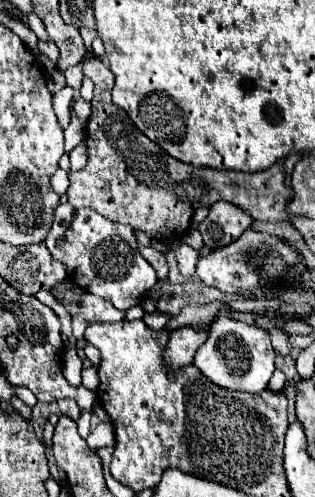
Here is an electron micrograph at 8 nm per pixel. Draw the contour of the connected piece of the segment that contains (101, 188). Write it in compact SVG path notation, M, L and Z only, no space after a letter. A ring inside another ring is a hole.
M97 58L85 62L83 66L83 74L89 76L95 84L95 94L93 94L93 112L89 116L89 140L87 140L87 166L79 172L71 172L69 174L69 190L67 190L67 198L69 204L75 208L93 208L95 212L99 212L101 216L113 220L113 222L121 222L121 224L129 224L133 226L135 232L143 232L149 238L169 238L169 236L183 236L189 226L191 226L191 218L195 214L197 208L201 206L211 206L217 200L227 200L233 202L237 206L241 206L243 210L247 210L253 220L265 220L265 222L279 222L279 220L291 220L289 216L285 216L285 206L293 196L293 190L287 188L285 182L285 160L275 162L271 168L263 170L263 172L253 172L253 174L243 174L241 172L233 172L233 170L209 170L209 168L195 168L189 166L185 162L177 162L177 158L173 158L171 154L165 154L165 150L161 150L161 146L157 146L155 142L151 142L141 130L137 130L137 126L133 126L131 118L125 114L125 110L121 110L119 106L113 106L111 102L111 90L115 84L113 72Z

